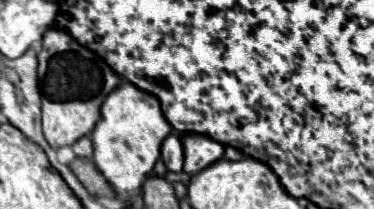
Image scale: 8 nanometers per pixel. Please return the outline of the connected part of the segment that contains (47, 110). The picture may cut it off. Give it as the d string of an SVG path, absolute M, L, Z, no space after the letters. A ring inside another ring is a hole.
M49 28L43 36L43 48L39 52L39 88L43 96L43 134L53 146L69 146L93 132L93 126L101 118L101 104L109 92L121 84L121 76L115 74L105 60L93 54L87 46L81 46L67 30Z

